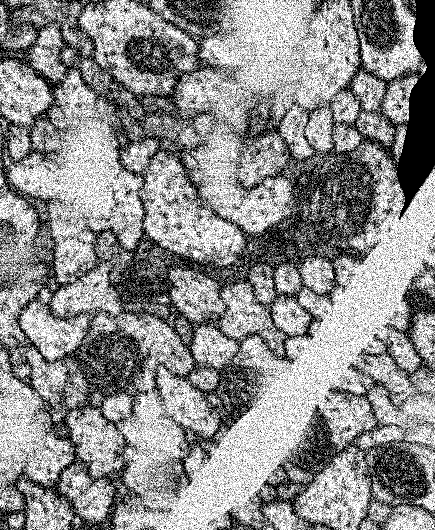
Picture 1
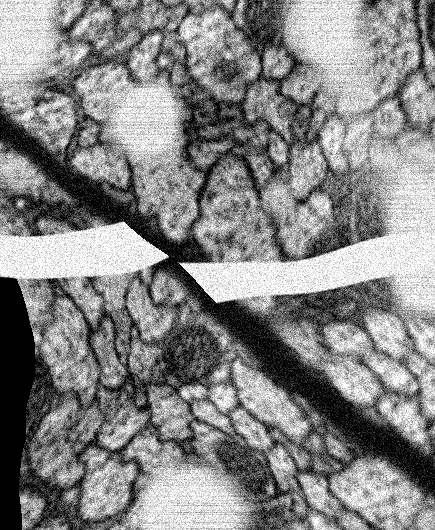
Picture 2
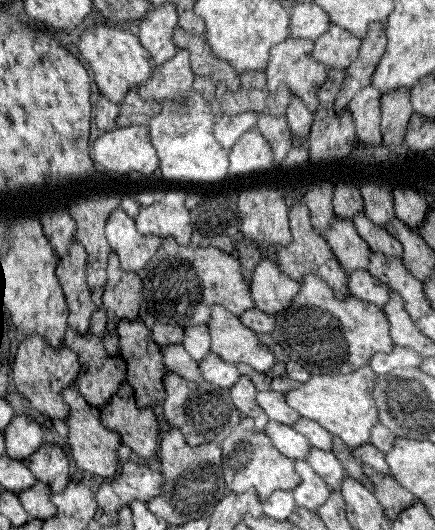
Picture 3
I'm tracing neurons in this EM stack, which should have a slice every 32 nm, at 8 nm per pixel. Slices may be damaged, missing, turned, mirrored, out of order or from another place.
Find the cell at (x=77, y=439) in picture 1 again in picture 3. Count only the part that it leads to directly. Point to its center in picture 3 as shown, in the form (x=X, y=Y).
(x=146, y=371)

